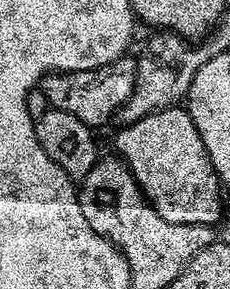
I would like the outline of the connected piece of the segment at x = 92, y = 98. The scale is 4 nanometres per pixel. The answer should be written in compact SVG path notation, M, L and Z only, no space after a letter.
M123 56L114 63L113 66L101 66L95 70L63 70L46 75L40 83L44 95L46 95L49 105L60 112L72 112L76 120L80 120L88 127L99 128L105 124L109 118L113 119L118 110L132 96L136 81L136 66L133 61L129 62L129 57Z

